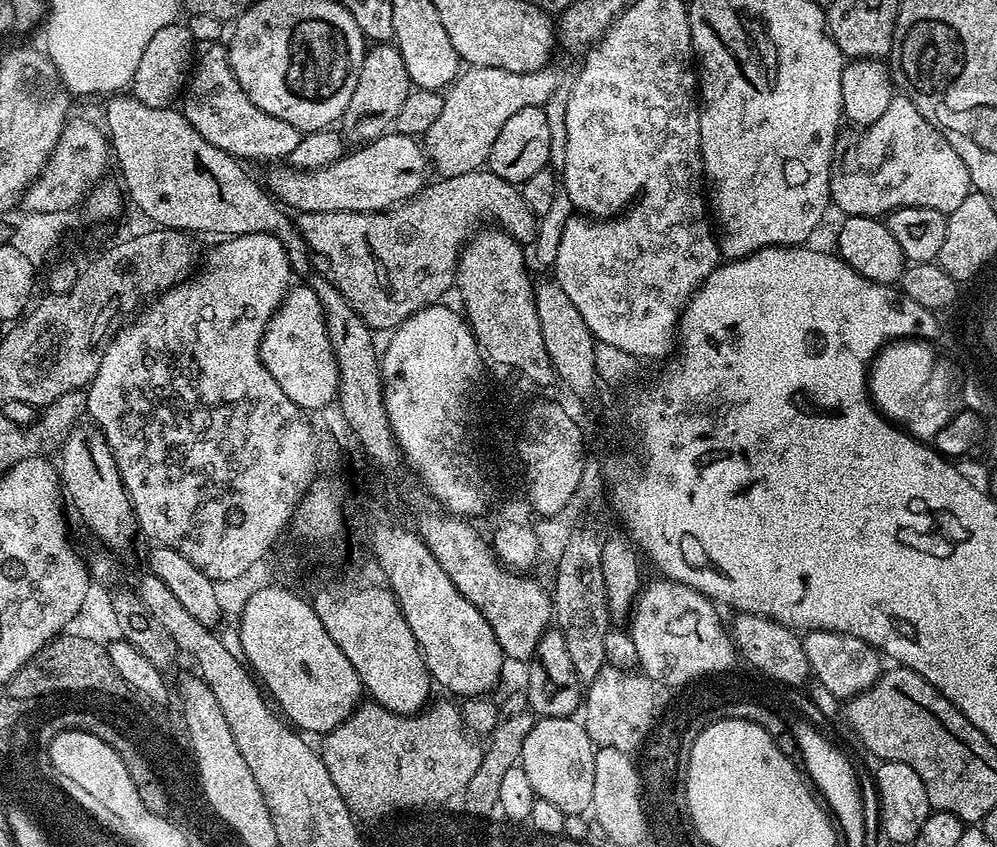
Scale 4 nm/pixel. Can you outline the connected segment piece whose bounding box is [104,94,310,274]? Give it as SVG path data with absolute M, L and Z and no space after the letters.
M116 94L109 100L112 101L104 112L104 120L108 123L106 135L110 141L111 155L115 163L116 160L120 163L120 174L124 178L123 187L126 189L127 199L131 203L133 200L137 210L145 212L153 220L153 225L175 228L189 234L213 232L214 235L220 236L216 238L269 232L284 244L293 273L300 274L307 270L310 251L296 228L293 217L279 203L274 202L273 197L261 185L261 189L256 185L255 178L244 169L247 167L241 161L226 154L226 150L218 150L218 146L206 142L206 138L202 138L202 134L198 134L198 130L190 126L183 111L172 106L155 109L144 105L132 94Z

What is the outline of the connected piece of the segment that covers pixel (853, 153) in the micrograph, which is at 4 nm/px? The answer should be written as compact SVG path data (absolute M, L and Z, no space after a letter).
M893 95L890 106L878 122L867 125L861 136L848 140L839 145L838 151L832 157L832 177L830 190L832 191L831 203L836 204L844 211L845 217L849 216L875 216L887 217L895 208L906 206L926 206L945 214L958 210L962 198L966 198L973 191L972 179L966 170L966 162L958 158L958 153L950 142L935 128L914 106L914 102L907 96Z

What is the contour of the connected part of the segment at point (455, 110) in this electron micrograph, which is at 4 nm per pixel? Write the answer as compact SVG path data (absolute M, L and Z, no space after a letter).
M494 66L465 67L460 75L452 81L447 91L443 93L442 114L438 114L434 126L430 126L428 133L422 137L424 151L428 154L431 167L435 171L437 168L441 177L461 176L481 171L490 158L490 146L494 146L498 133L502 131L502 126L506 126L506 121L513 114L518 114L518 110L526 110L526 106L539 108L547 105L547 100L559 90L560 76L554 68L549 66L539 68L536 72L511 72Z

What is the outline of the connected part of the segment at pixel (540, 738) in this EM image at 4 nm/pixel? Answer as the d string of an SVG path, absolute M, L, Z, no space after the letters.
M541 716L535 721L522 745L523 769L538 800L550 802L564 812L565 817L580 816L592 807L594 798L594 762L598 749L583 723L572 716Z

